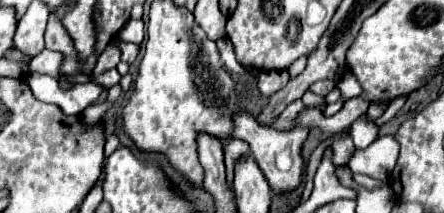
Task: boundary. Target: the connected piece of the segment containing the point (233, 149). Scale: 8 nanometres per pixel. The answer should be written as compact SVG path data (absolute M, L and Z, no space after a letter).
M231 138L225 143L228 143L224 145L226 180L228 186L233 191L235 160L239 158L239 156L249 154L250 148L247 142L236 138Z

